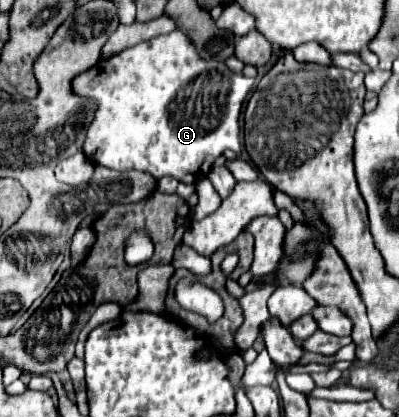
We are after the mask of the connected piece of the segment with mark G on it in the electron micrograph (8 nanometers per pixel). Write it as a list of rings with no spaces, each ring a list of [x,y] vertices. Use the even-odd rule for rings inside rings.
[[[182,30],[140,42],[110,56],[108,60],[100,60],[94,68],[72,80],[72,92],[96,104],[92,122],[86,128],[84,154],[92,164],[106,166],[110,170],[140,170],[152,174],[156,180],[172,176],[184,184],[198,184],[206,178],[214,160],[226,148],[242,154],[240,112],[252,86],[252,78],[230,72],[224,62],[206,62],[198,58],[192,42]]]

